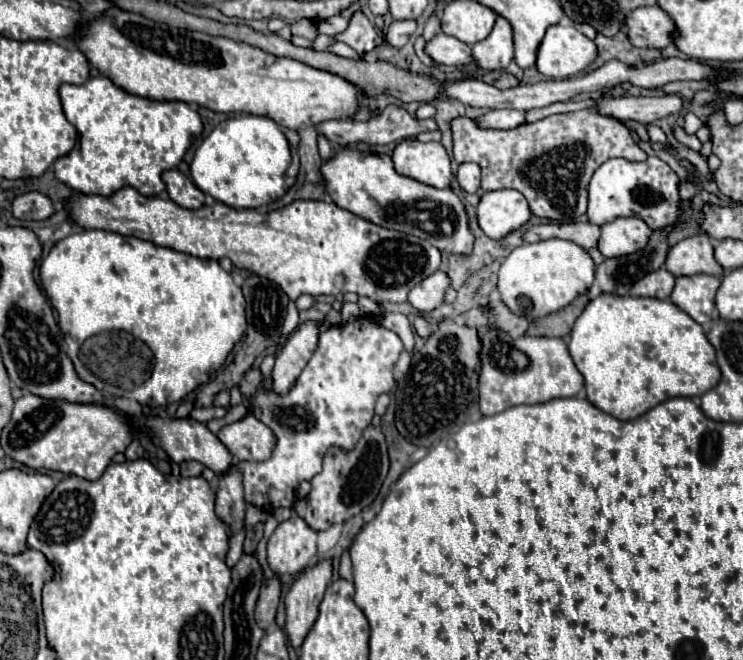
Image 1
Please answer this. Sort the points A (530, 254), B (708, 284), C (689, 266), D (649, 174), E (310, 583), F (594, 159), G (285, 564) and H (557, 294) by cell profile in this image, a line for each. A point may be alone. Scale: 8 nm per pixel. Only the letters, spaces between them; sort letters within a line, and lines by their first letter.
A H
B
C
D
E
F
G

